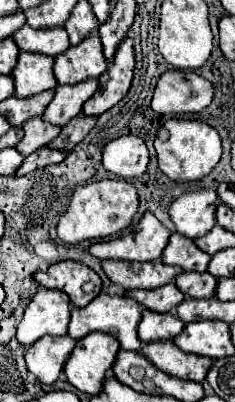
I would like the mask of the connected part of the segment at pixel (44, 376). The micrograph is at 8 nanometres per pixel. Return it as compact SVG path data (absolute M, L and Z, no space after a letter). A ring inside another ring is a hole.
M40 337L26 351L26 367L38 379L38 383L52 385L64 369L68 355L72 353L76 339L64 337Z

